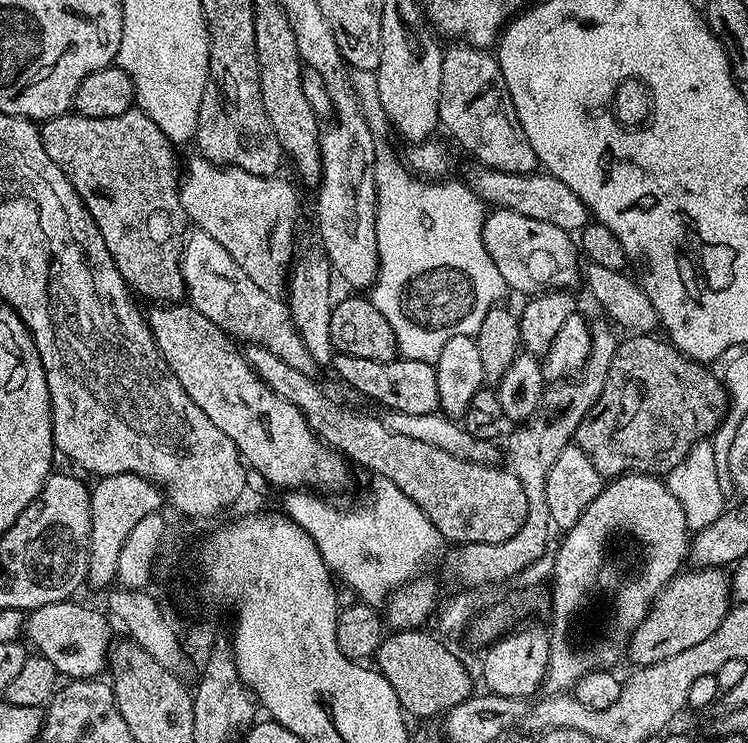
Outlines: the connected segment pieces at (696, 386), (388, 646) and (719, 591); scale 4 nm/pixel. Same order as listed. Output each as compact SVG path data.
M632 334L629 340L621 339L617 343L614 350L614 358L610 358L610 370L606 374L606 382L600 391L600 397L594 402L594 406L588 411L586 416L582 418L582 422L576 430L574 437L575 447L581 448L586 454L586 458L590 458L590 462L594 466L594 470L600 472L601 477L615 478L623 476L625 472L637 472L643 476L667 477L670 470L674 470L674 466L678 466L686 458L688 451L697 444L698 441L711 437L716 427L723 420L725 412L728 410L728 390L724 386L724 381L719 375L716 376L711 372L711 367L705 366L703 363L692 360L688 356L684 356L674 345L667 339L659 338L656 334Z
M396 630L385 635L375 654L374 664L386 682L394 686L401 709L409 717L439 717L474 692L467 666L442 641L435 640L428 630Z
M696 566L691 570L681 571L664 586L649 606L648 614L629 636L626 656L633 660L633 665L657 664L674 654L682 654L682 650L706 642L722 626L730 610L729 573L723 567Z

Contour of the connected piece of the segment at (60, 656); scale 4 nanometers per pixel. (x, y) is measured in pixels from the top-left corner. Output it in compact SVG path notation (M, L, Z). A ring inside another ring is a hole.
M69 598L31 609L26 616L26 640L39 655L54 662L61 677L91 680L99 677L100 671L108 668L110 620L103 611L95 612L84 604L75 604L76 602Z

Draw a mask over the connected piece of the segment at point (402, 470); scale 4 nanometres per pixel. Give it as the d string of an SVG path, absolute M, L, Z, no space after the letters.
M248 344L243 354L249 366L260 375L262 382L266 382L266 386L270 386L270 390L274 390L274 394L278 394L278 398L286 398L286 402L298 406L313 432L329 448L349 461L357 460L377 477L394 482L406 498L410 498L410 502L434 522L445 541L453 540L451 543L456 546L501 544L522 530L528 509L526 490L522 490L522 482L518 482L507 467L462 461L429 443L390 433L379 415L363 416L335 404L311 380L313 377L309 373L294 370L294 366L282 362L278 354L270 354L268 348Z

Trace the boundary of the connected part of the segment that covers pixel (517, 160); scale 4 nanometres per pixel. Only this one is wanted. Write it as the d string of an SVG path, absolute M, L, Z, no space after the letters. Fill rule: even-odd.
M463 42L453 43L453 48L450 46L444 48L444 57L442 58L442 95L438 97L438 114L440 115L440 128L443 131L448 131L470 155L473 156L477 165L492 168L495 172L534 172L537 171L538 161L534 154L534 146L530 146L530 142L526 138L526 134L522 130L522 126L518 122L518 114L514 102L510 98L510 90L506 86L506 78L502 74L500 64L496 60L495 55L491 51L483 48L473 48L472 45Z

